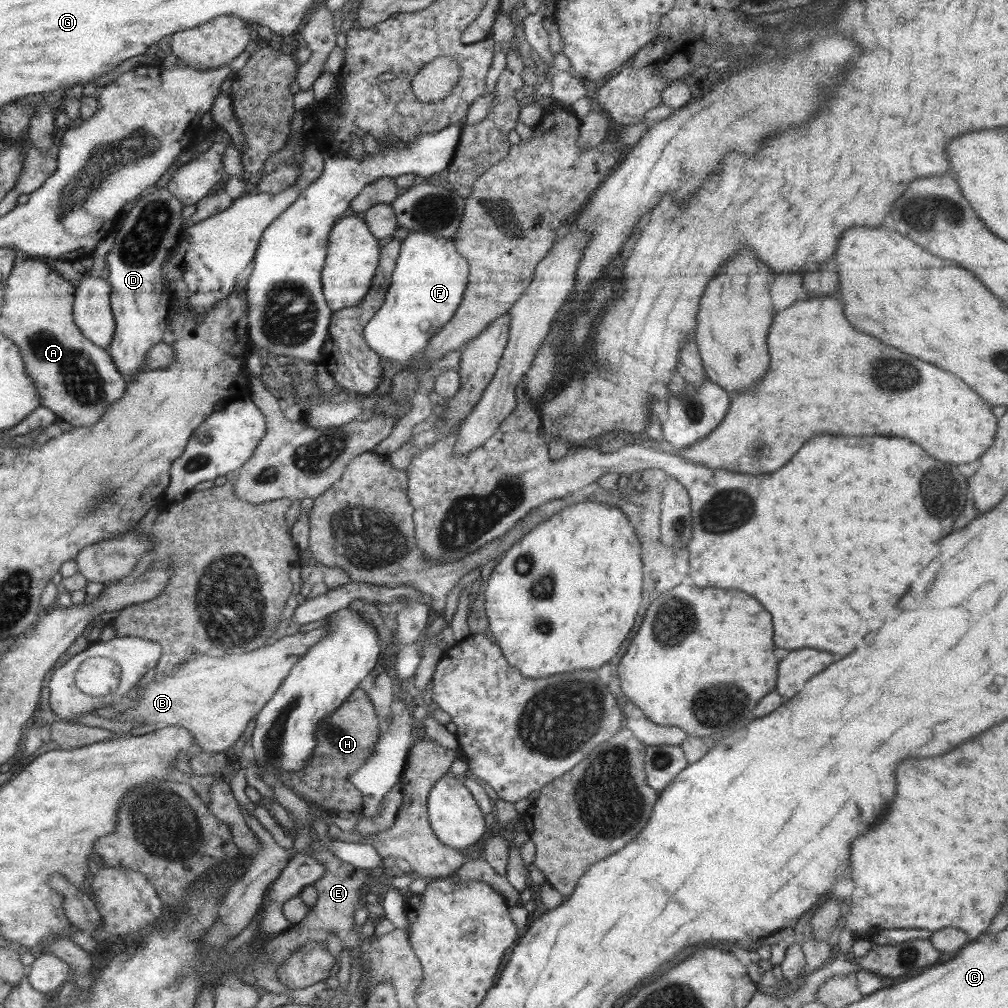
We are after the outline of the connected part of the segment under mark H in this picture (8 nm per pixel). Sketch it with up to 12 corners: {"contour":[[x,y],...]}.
{"contour":[[356,687],[318,723],[299,772],[281,782],[326,812],[358,813],[350,778],[380,732]]}

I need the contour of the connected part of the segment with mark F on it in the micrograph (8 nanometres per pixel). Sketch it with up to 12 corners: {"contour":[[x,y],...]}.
{"contour":[[410,232],[366,344],[402,366],[454,316],[467,259]]}

